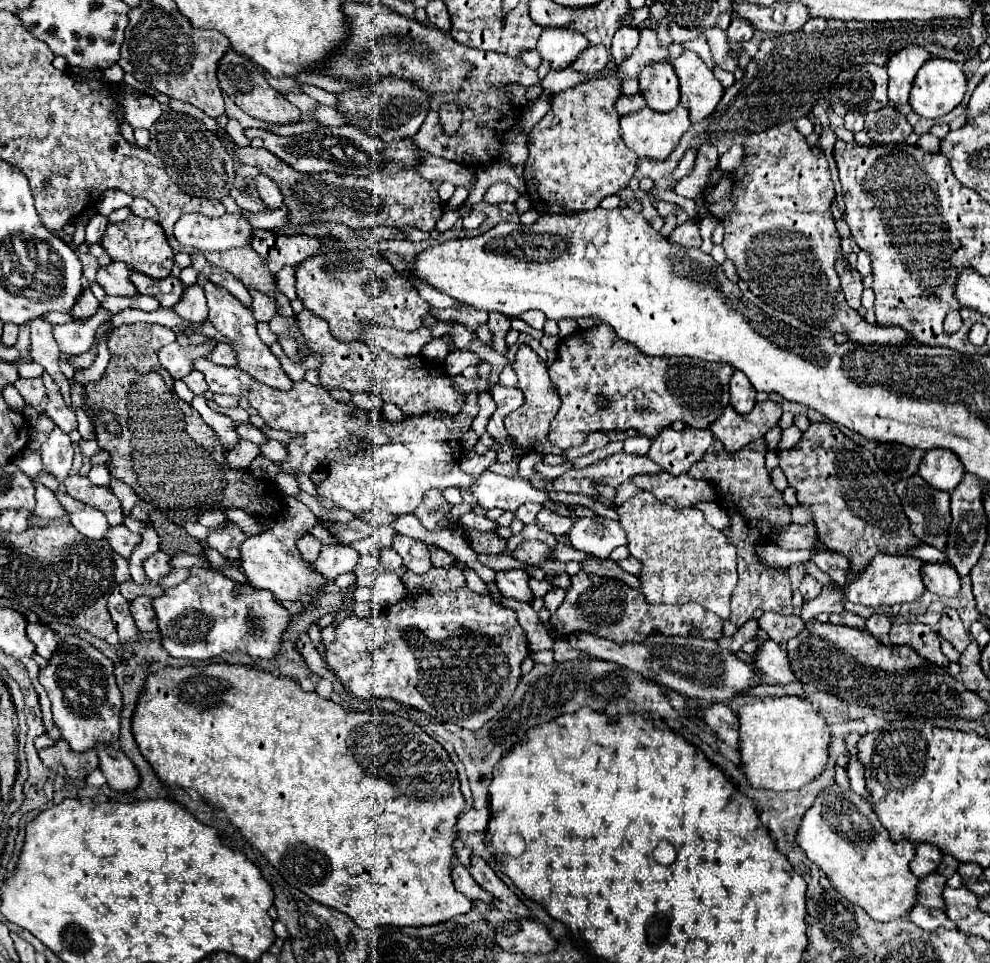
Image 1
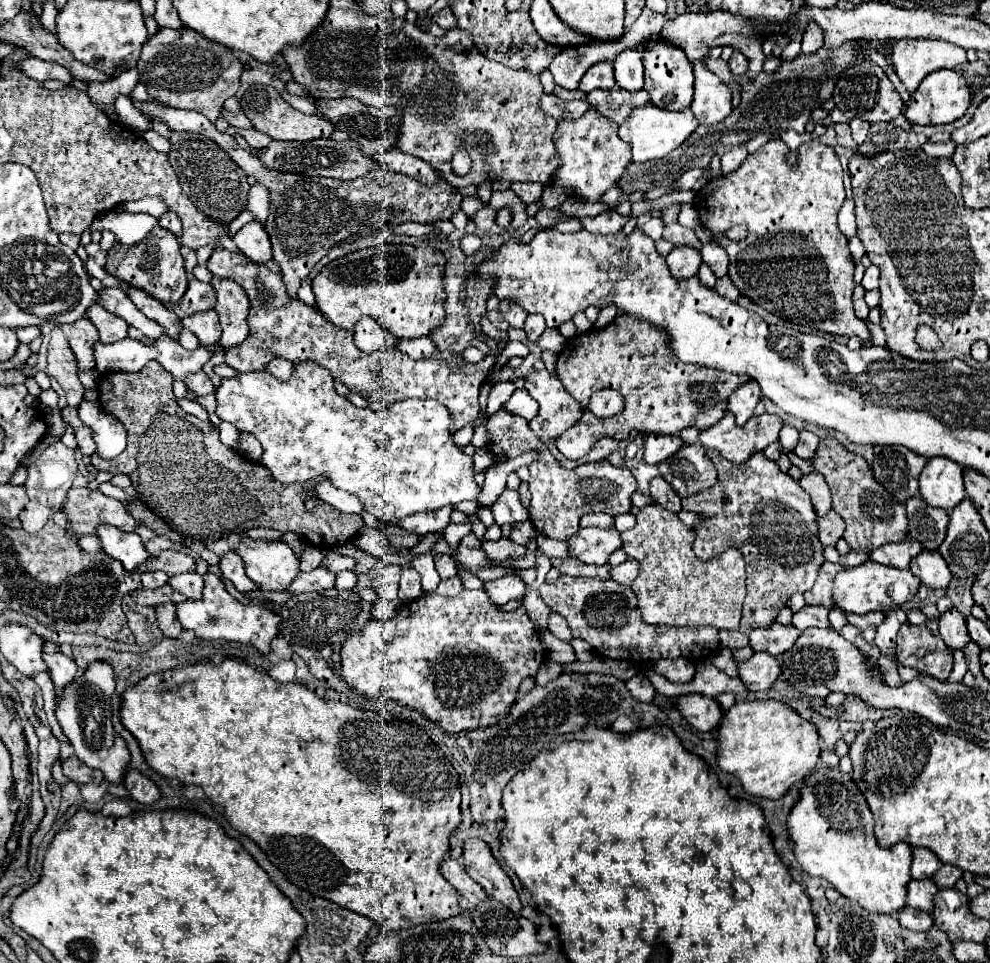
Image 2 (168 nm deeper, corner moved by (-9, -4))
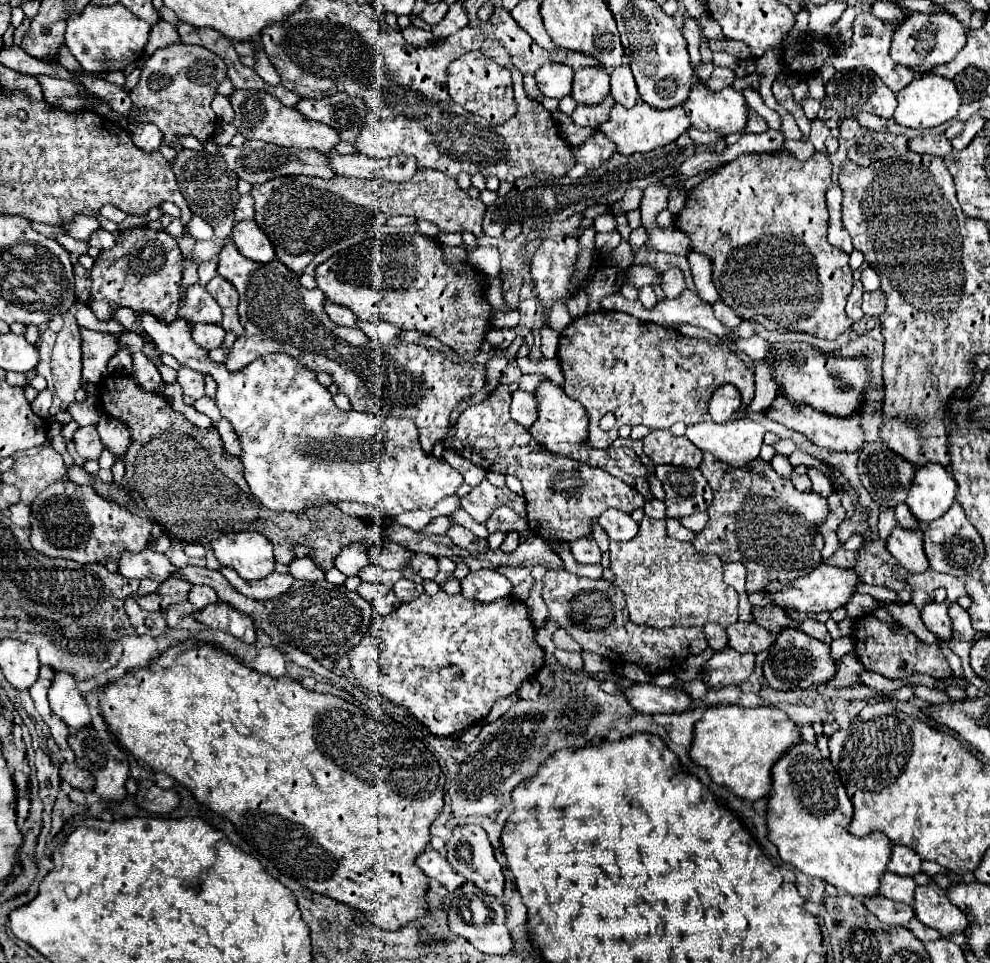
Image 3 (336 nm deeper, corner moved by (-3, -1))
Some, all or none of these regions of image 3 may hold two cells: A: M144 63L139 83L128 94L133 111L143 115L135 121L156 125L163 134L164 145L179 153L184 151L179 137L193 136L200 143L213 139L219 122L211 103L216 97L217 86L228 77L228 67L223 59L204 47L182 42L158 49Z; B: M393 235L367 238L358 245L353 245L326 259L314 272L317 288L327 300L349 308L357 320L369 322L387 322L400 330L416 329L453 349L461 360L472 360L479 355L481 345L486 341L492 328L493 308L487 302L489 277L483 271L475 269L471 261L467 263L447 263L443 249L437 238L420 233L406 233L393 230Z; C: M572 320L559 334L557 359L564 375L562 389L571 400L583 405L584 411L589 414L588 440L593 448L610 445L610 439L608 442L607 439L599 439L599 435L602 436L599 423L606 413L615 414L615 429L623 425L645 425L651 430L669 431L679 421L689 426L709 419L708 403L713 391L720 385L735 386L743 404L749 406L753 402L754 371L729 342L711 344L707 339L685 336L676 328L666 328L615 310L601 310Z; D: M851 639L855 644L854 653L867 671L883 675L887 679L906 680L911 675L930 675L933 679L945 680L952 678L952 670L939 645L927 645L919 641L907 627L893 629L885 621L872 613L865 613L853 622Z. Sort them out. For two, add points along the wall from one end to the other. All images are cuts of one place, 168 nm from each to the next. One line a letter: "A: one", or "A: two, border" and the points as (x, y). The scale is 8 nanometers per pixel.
A: one
B: one
C: one
D: one

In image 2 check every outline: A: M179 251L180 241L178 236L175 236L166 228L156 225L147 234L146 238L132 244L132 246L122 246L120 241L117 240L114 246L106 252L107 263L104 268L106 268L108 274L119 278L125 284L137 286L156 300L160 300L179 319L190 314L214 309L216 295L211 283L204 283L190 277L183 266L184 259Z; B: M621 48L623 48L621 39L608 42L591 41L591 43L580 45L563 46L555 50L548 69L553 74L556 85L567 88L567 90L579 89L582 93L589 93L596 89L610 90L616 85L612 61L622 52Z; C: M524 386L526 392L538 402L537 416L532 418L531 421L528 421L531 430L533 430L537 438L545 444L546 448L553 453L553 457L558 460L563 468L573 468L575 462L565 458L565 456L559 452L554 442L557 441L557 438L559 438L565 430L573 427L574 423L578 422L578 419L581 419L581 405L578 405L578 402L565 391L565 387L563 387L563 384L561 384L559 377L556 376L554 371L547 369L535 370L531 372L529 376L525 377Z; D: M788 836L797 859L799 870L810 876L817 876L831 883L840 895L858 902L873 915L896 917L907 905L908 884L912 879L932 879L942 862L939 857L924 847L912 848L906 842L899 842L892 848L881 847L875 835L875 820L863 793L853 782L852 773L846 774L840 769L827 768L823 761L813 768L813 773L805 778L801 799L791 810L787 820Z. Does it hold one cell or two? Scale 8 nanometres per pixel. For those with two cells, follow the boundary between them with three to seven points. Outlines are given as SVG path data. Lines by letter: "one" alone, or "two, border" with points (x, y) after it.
A: two, border (190, 277), (180, 298), (175, 302), (164, 303)
B: two, border (611, 61), (608, 59), (597, 61), (580, 78), (578, 88)
C: one
D: two, border (913, 848), (910, 864), (910, 875), (912, 878)

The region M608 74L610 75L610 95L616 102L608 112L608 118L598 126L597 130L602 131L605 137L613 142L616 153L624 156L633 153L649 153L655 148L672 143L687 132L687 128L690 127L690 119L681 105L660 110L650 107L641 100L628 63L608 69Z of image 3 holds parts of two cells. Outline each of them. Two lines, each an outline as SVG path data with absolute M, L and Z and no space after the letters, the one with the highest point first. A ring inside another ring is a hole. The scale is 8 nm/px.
M628 63L608 69L608 74L610 75L610 95L613 99L622 107L634 107L640 95Z
M641 98L634 107L626 108L617 102L613 105L608 118L601 123L597 130L602 131L605 137L615 145L616 153L629 156L633 153L649 153L655 148L663 147L678 139L680 135L687 132L690 127L690 119L685 114L684 108L679 105L671 109L654 109Z

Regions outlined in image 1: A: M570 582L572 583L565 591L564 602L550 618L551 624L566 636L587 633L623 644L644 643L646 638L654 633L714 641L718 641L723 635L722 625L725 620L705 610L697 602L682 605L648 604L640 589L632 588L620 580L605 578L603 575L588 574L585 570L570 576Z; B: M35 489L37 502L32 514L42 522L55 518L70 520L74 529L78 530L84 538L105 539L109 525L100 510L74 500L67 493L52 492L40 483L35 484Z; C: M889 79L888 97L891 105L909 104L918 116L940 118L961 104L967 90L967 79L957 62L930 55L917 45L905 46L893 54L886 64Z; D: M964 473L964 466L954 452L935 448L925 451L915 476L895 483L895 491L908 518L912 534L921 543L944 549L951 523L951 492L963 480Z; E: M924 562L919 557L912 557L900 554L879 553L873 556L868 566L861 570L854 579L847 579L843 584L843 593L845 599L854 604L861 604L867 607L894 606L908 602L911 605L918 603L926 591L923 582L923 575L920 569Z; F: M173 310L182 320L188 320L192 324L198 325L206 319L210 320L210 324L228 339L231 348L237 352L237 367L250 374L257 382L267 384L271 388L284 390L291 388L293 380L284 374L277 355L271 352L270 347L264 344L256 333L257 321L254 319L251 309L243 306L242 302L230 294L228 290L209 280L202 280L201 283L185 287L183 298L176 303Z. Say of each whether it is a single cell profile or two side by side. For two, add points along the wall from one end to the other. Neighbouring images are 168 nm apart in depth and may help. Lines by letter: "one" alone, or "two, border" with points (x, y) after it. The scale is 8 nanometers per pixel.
A: one
B: two, border (56, 492), (54, 495), (58, 503), (69, 514), (68, 519)
C: two, border (932, 57), (915, 73), (908, 94), (908, 103)
D: two, border (917, 474), (933, 489), (947, 490), (950, 493)
E: one
F: two, border (201, 283), (208, 309), (207, 319)

